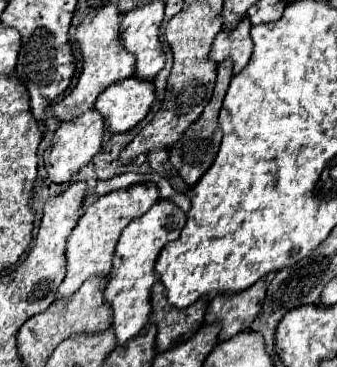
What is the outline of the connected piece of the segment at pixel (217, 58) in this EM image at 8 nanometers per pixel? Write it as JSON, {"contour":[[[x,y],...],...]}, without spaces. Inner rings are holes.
{"contour":[[[244,17],[240,21],[240,25],[236,25],[236,29],[232,29],[230,33],[220,31],[212,43],[212,51],[208,53],[210,61],[214,63],[222,63],[224,59],[232,59],[234,67],[234,75],[238,75],[246,63],[250,61],[252,55],[252,39],[250,39],[250,21],[248,17]]]}

